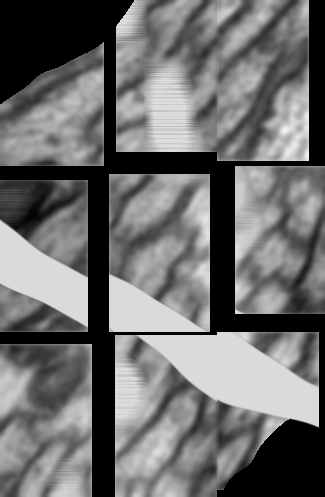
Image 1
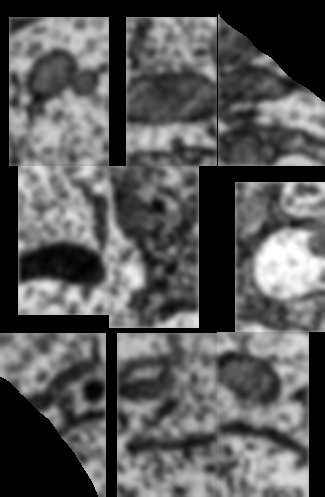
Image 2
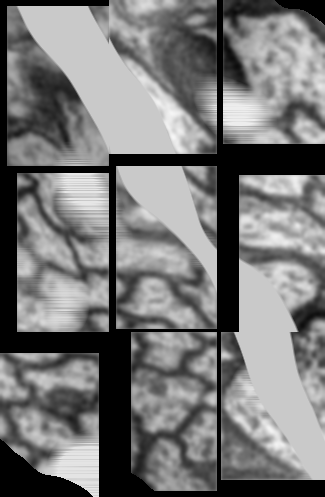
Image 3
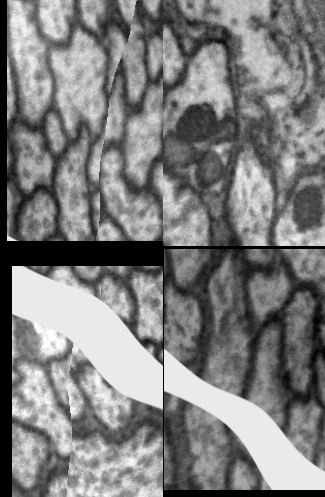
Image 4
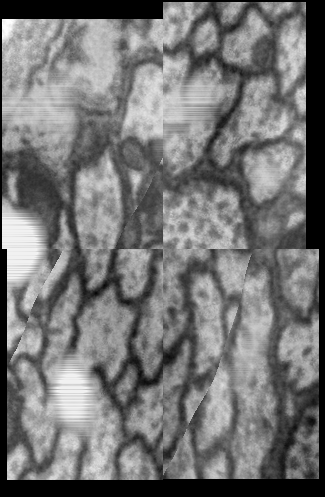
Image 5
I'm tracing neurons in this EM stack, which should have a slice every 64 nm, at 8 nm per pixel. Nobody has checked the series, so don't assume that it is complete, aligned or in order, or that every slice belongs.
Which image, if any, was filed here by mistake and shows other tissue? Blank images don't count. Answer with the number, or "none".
2

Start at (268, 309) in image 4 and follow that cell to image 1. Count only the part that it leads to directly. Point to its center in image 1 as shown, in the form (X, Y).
(138, 147)

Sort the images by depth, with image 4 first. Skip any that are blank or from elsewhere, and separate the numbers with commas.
4, 5, 1, 3

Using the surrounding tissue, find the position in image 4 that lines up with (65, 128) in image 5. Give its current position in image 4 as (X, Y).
(287, 111)

